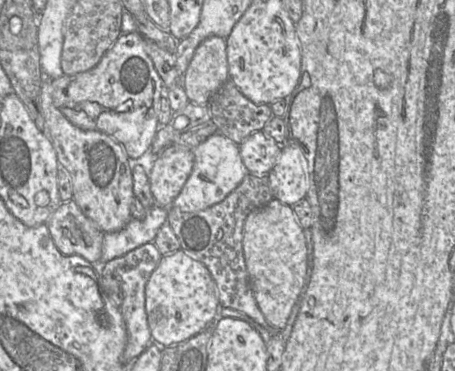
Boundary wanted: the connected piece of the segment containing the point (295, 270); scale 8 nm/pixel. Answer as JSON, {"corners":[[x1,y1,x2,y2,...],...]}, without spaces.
{"corners":[[273,198,265,206,250,212,244,222,243,252,250,286,260,311,272,327,283,329,294,304,302,297,307,272,307,249,304,232,292,206]]}

